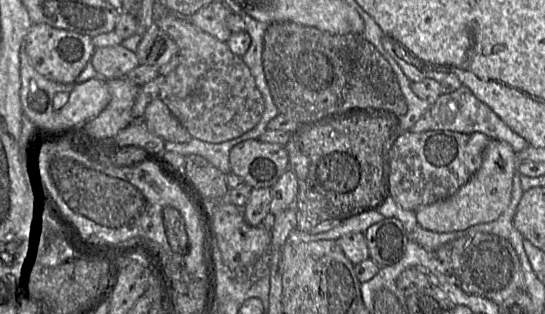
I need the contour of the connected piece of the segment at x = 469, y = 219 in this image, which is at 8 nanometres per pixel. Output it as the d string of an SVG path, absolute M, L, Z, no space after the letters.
M490 139L478 171L451 197L417 209L418 225L429 231L445 233L496 220L510 204L518 163L517 154L509 143Z

